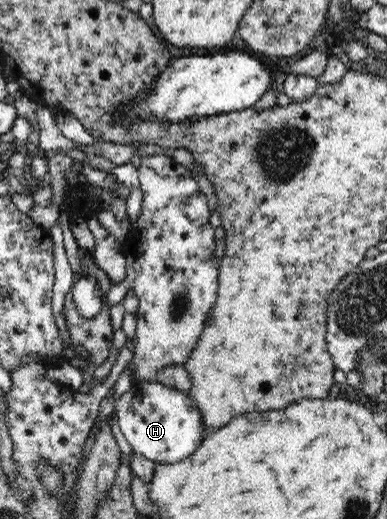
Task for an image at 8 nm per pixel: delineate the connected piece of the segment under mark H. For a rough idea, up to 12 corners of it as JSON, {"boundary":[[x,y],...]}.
{"boundary":[[158,382],[117,401],[121,432],[156,463],[208,432],[188,395]]}

